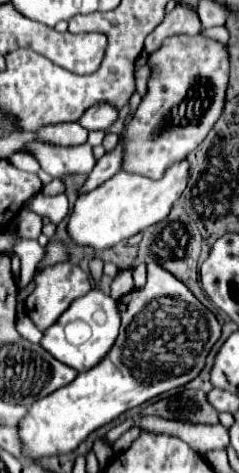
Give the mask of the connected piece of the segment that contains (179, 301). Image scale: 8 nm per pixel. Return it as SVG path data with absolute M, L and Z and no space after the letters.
M147 263L145 287L121 297L119 311L121 331L109 355L93 369L79 373L69 385L33 403L25 421L19 423L25 457L71 453L91 431L111 423L121 413L193 381L221 337L215 315L157 263Z

